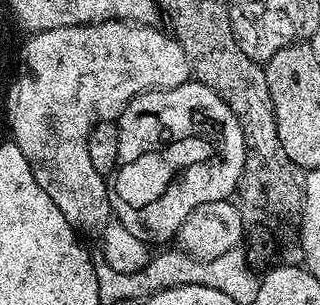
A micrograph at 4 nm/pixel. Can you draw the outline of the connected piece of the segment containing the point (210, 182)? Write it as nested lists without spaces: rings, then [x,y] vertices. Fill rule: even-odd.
[[[193,80],[180,84],[176,88],[168,88],[167,90],[146,90],[142,94],[138,94],[123,109],[122,114],[117,118],[118,131],[120,132],[120,156],[118,157],[118,168],[112,175],[112,189],[109,191],[110,204],[112,214],[117,221],[124,224],[124,228],[128,228],[128,232],[132,232],[132,236],[136,236],[136,240],[147,244],[155,244],[154,242],[162,242],[158,244],[166,244],[166,242],[177,235],[178,229],[184,224],[184,220],[188,220],[188,216],[196,208],[200,208],[200,204],[208,204],[209,202],[225,202],[231,197],[230,193],[239,189],[242,181],[242,169],[246,163],[246,141],[244,140],[244,132],[240,128],[240,124],[236,120],[236,116],[232,112],[232,108],[228,108],[228,104],[224,104],[224,100],[220,100],[220,96],[216,96],[216,92],[212,92],[212,88],[208,88],[203,82],[195,82]]]

